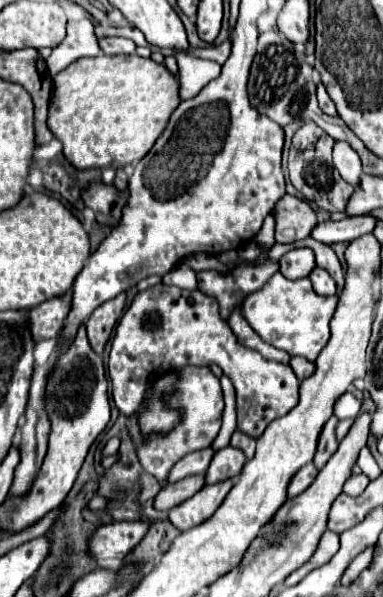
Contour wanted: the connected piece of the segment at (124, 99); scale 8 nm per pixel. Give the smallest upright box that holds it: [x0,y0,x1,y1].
[48,55,178,169]

